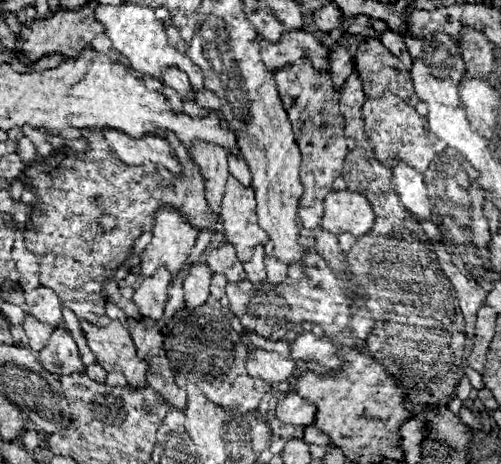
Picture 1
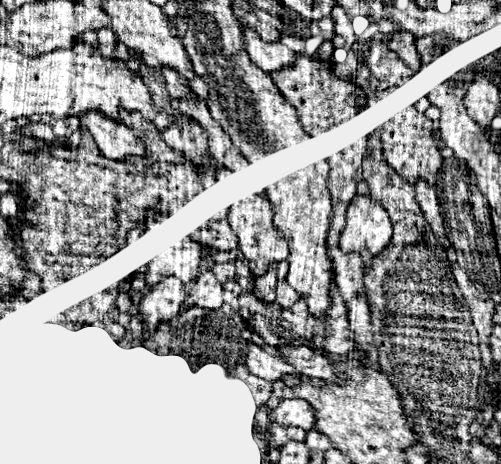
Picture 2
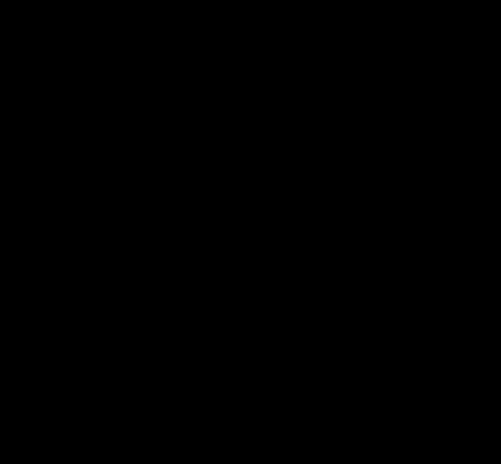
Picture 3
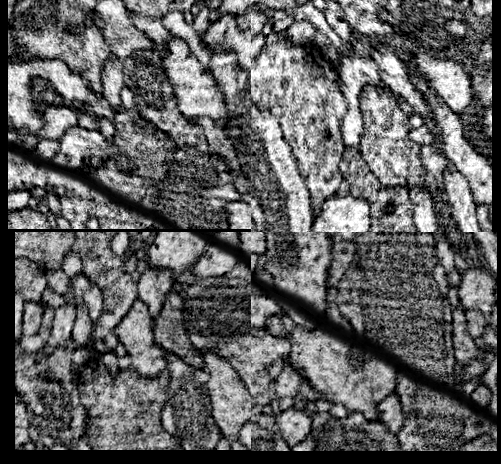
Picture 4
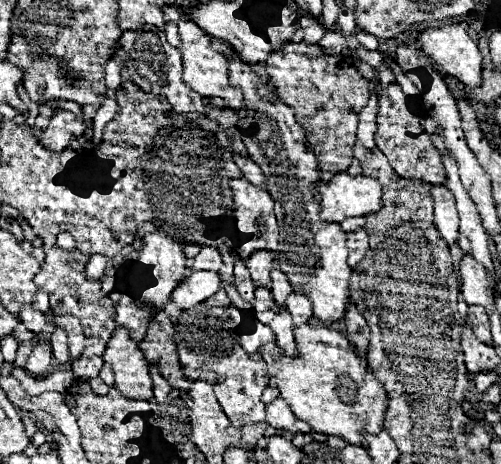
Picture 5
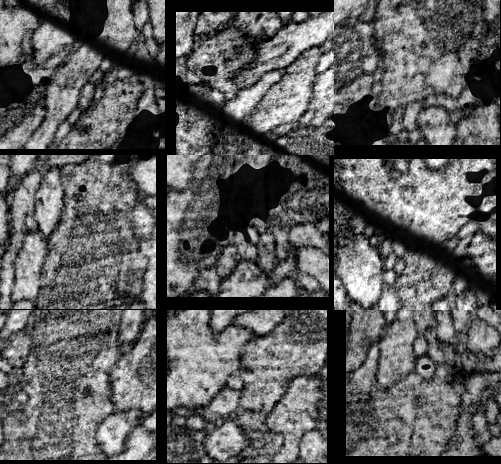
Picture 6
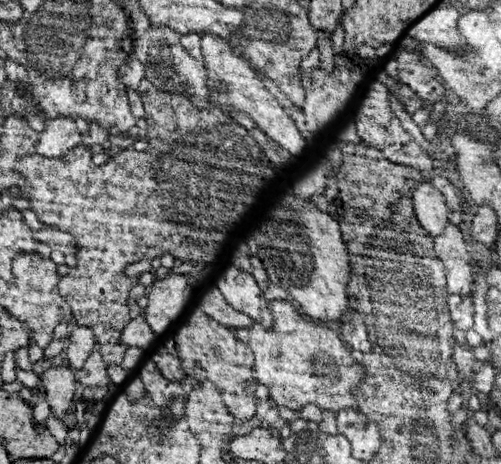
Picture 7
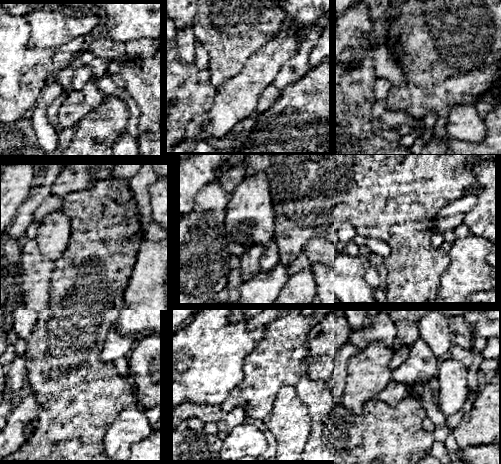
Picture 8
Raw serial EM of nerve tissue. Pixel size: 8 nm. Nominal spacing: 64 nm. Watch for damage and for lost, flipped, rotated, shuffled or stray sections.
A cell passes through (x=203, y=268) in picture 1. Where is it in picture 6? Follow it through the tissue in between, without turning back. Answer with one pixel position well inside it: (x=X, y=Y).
(x=324, y=268)

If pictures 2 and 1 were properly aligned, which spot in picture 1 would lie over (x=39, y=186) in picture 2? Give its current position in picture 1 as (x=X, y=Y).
(x=46, y=187)

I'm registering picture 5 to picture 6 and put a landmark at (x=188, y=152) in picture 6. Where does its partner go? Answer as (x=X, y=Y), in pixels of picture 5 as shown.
(x=337, y=161)

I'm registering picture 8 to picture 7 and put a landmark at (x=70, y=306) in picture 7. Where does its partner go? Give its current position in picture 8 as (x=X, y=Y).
(x=443, y=283)

